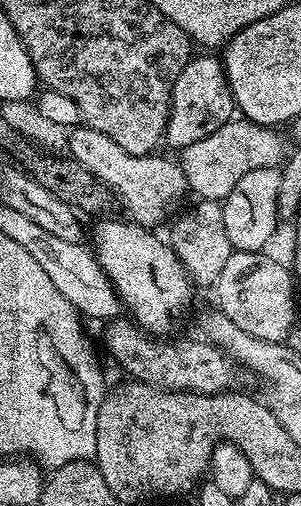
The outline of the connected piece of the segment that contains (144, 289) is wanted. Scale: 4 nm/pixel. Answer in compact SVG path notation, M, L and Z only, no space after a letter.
M110 219L97 220L95 222L97 225L90 229L90 248L95 253L102 271L106 271L110 283L116 288L117 295L123 301L123 308L128 313L129 311L133 313L129 314L144 332L153 335L171 334L168 332L171 331L172 324L180 315L180 305L186 304L192 297L194 285L189 280L189 272L184 269L184 265L176 257L176 253L171 246L164 241L163 243L160 242L151 228L136 225L129 219L123 219L123 221L108 220Z

